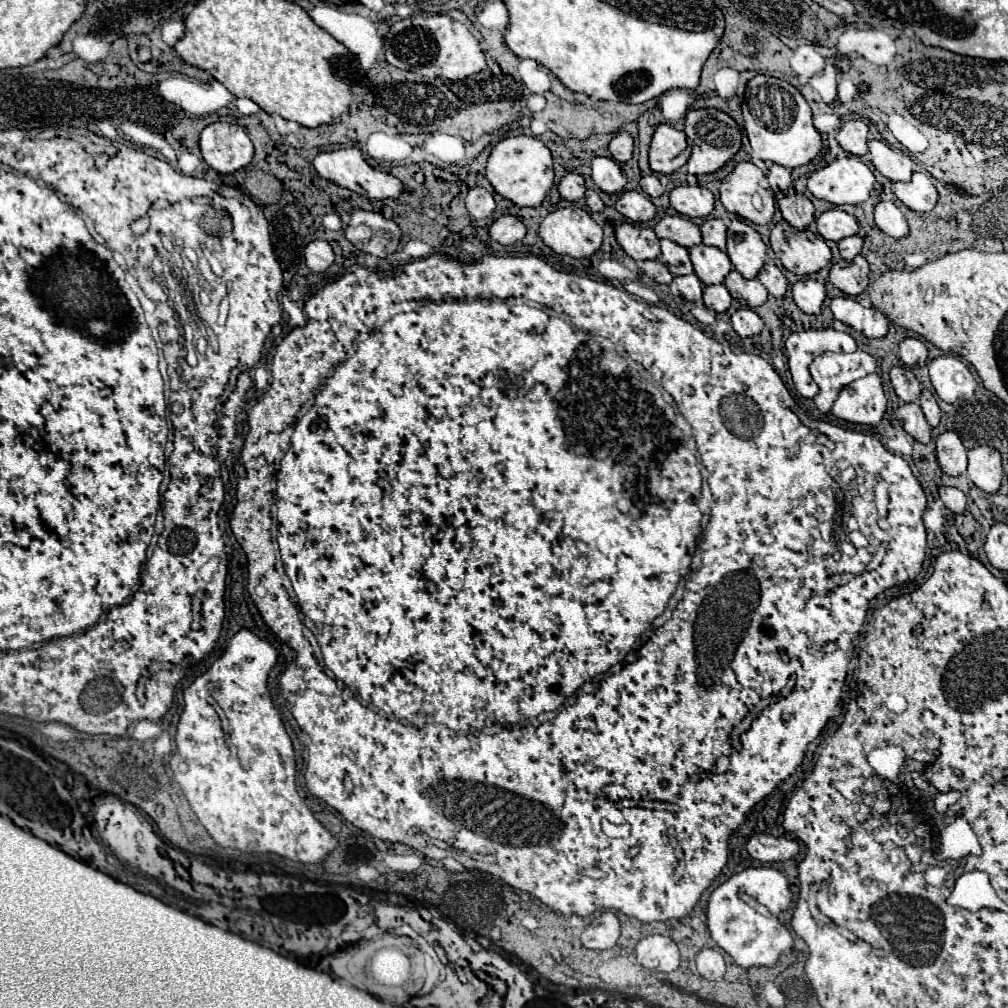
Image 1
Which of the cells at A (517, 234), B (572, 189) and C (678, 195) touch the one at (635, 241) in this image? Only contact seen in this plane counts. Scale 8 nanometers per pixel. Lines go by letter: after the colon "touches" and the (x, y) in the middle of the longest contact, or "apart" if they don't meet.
A: apart
B: apart
C: apart

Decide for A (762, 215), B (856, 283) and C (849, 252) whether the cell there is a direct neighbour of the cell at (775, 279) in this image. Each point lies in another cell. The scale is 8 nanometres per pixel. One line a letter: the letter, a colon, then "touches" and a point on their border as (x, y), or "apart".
A: apart
B: apart
C: apart

